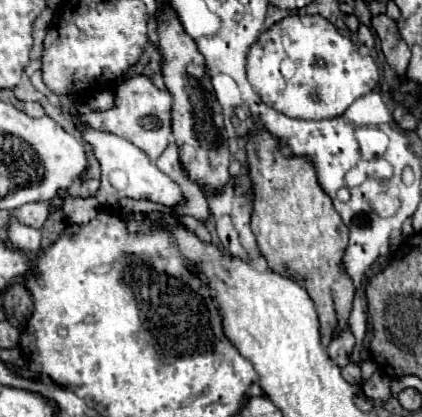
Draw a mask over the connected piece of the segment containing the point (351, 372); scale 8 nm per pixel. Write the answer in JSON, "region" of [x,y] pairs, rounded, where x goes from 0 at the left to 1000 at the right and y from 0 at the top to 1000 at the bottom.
{"region":[[[829,868],[820,882],[810,882],[810,902],[829,921],[858,921],[858,892],[853,892],[853,878],[848,873],[834,873]]]}

